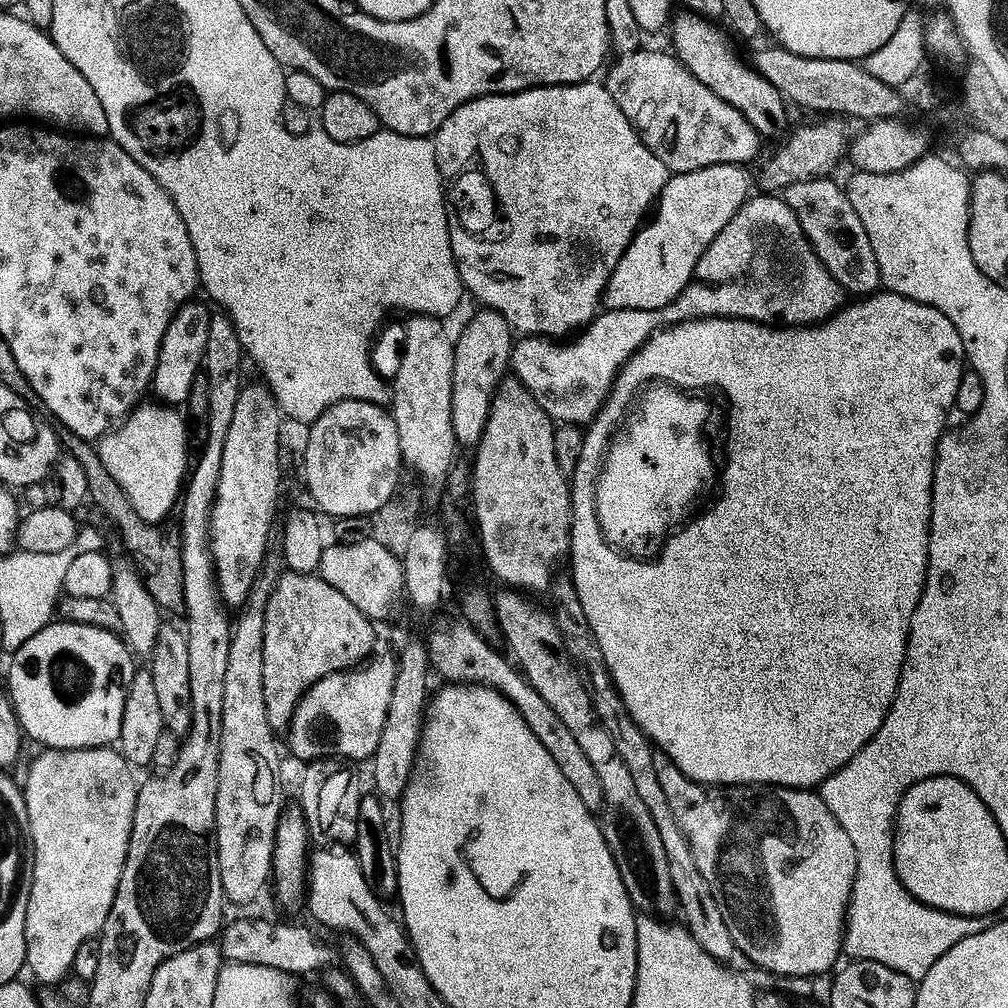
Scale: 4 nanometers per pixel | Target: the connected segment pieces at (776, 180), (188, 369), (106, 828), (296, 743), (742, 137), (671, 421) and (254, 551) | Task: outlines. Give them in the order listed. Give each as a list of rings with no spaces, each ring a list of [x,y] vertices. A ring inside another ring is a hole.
[[[824,118],[821,124],[804,124],[792,132],[792,137],[769,158],[760,172],[760,184],[765,193],[779,193],[786,186],[802,180],[828,178],[832,171],[846,156],[846,147],[850,142],[849,133],[844,133],[845,121],[840,118]]]
[[[193,298],[180,305],[174,318],[170,318],[166,332],[162,334],[162,342],[158,346],[158,358],[152,371],[150,392],[168,404],[183,405],[187,401],[190,386],[204,362],[206,337],[210,335],[212,312],[207,303],[199,304],[198,300]]]
[[[115,747],[107,748],[50,748],[41,751],[41,756],[32,760],[28,768],[28,777],[22,780],[24,801],[28,807],[28,830],[30,833],[30,848],[34,855],[31,857],[32,885],[30,885],[29,902],[26,907],[26,922],[24,923],[24,937],[26,938],[27,971],[32,971],[41,985],[56,986],[60,979],[72,968],[80,947],[88,939],[99,937],[102,926],[106,922],[106,914],[110,914],[110,906],[114,902],[114,894],[118,890],[118,878],[122,874],[122,866],[126,862],[126,850],[130,846],[130,834],[134,822],[134,806],[136,805],[136,789],[138,780],[132,777],[133,769],[124,756]]]
[[[378,656],[369,659],[363,666],[331,672],[305,687],[308,689],[301,700],[299,697],[295,701],[287,725],[288,748],[298,759],[303,762],[321,758],[367,761],[374,756],[383,723],[386,722],[397,668],[397,661],[393,657]]]
[[[641,50],[632,52],[629,56],[620,56],[617,64],[612,69],[609,67],[608,80],[606,79],[606,87],[610,98],[614,98],[614,102],[622,110],[622,114],[626,114],[626,118],[632,123],[632,129],[640,135],[641,142],[648,147],[649,150],[658,158],[662,158],[662,162],[668,167],[669,173],[680,173],[686,171],[698,171],[702,167],[715,166],[718,163],[732,163],[747,165],[748,160],[752,160],[760,152],[760,144],[762,137],[756,133],[754,126],[750,126],[750,122],[746,122],[746,118],[734,106],[730,106],[730,102],[722,102],[722,98],[718,98],[718,94],[714,94],[714,90],[710,90],[702,82],[698,82],[698,78],[694,78],[694,74],[690,74],[690,70],[685,64],[680,63],[675,55],[664,52],[647,52]]]
[[[667,382],[649,383],[639,393],[640,409],[623,421],[622,427],[611,439],[596,480],[596,518],[605,542],[621,552],[644,558],[659,549],[665,537],[689,519],[696,499],[711,484],[713,487],[718,468],[712,465],[712,452],[704,437],[708,404],[700,399],[704,398]]]
[[[245,383],[238,394],[238,402],[234,402],[234,418],[230,422],[230,430],[226,430],[226,446],[222,446],[222,474],[218,478],[218,490],[212,503],[212,517],[208,520],[208,549],[212,552],[212,565],[216,568],[216,587],[220,589],[220,598],[225,605],[242,606],[246,603],[251,592],[252,584],[255,582],[264,566],[265,559],[269,555],[268,535],[272,532],[272,519],[276,516],[276,499],[280,496],[280,420],[282,413],[276,405],[276,399],[272,396],[272,390],[267,384]]]

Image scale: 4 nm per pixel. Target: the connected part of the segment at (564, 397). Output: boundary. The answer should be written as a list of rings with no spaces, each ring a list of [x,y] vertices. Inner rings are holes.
[[[676,300],[676,308],[668,304],[658,314],[650,314],[646,309],[604,310],[579,329],[575,338],[563,342],[553,342],[547,336],[521,335],[512,345],[510,368],[515,379],[524,383],[529,394],[553,421],[584,426],[603,406],[620,367],[652,337],[653,332],[665,324],[695,320],[698,316],[708,316],[708,300],[700,300],[700,304],[680,304]]]

